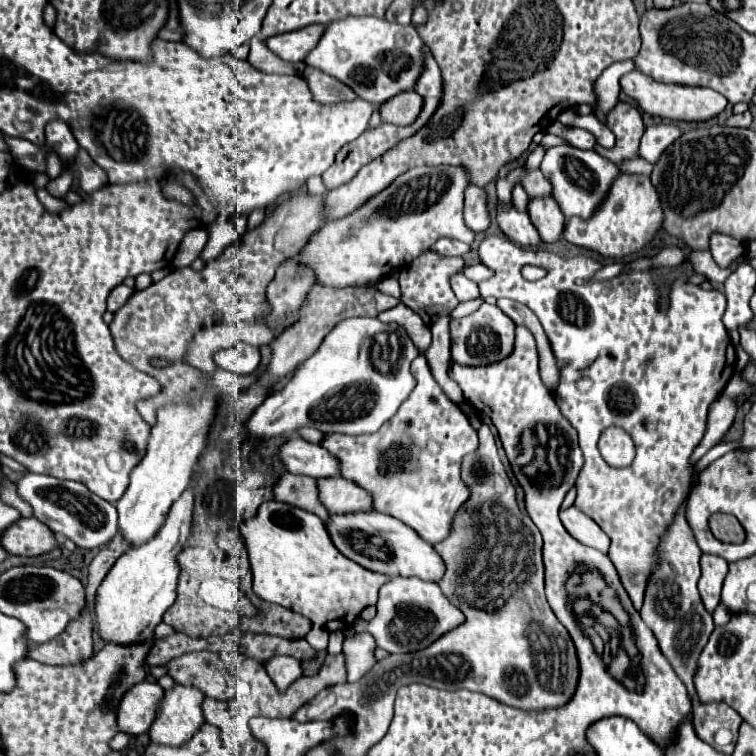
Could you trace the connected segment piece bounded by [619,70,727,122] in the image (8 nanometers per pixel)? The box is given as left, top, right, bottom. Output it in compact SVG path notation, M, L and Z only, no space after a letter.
M633 70L625 76L621 76L619 80L621 84L621 92L629 98L633 98L643 112L651 114L651 116L659 116L659 118L669 118L669 120L683 120L683 122L705 122L711 120L715 116L719 116L725 106L727 100L711 90L711 88L691 88L691 86L679 86L679 84L661 84L645 74L641 74L639 70Z

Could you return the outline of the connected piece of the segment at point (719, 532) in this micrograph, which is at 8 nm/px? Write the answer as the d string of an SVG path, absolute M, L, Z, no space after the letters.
M715 513L709 520L713 535L722 542L741 544L746 534L737 518L731 514Z

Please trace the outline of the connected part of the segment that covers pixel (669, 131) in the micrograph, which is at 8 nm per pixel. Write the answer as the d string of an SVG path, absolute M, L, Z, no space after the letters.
M655 124L649 126L641 138L641 158L649 162L657 162L657 158L663 154L663 150L673 144L681 136L681 130L671 124Z

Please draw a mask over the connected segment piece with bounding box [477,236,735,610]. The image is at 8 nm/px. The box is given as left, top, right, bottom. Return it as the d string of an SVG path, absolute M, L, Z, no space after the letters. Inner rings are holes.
M489 236L477 248L483 264L495 270L489 282L481 282L481 296L509 298L529 306L551 342L551 350L559 368L559 386L553 392L561 414L577 428L579 446L585 456L585 464L577 478L575 506L597 522L597 526L609 536L609 558L617 568L619 580L627 590L635 610L643 606L643 594L653 570L659 566L659 544L667 528L673 524L681 504L689 494L695 462L691 456L701 444L707 428L709 406L719 398L723 384L735 374L735 348L723 326L725 294L719 290L703 290L699 286L685 284L685 278L677 280L671 288L671 306L659 310L657 306L657 280L669 268L657 268L649 272L623 272L615 280L589 282L577 286L577 278L589 278L597 272L593 258L559 258L541 250L521 250L519 244ZM537 262L543 264L549 274L537 282L529 282L521 276L519 264ZM579 312L583 312L583 326L579 326ZM605 428L623 428L635 442L635 460L627 468L609 466L597 452L597 440Z

